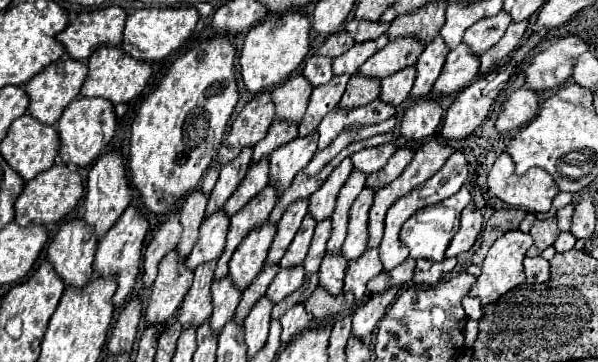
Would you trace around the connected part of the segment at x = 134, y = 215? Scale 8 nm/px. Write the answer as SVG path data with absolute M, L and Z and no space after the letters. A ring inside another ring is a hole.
M131 203L123 217L117 219L117 223L105 233L105 237L99 239L99 247L97 247L97 253L95 253L95 273L97 275L115 275L117 277L117 293L113 297L113 303L115 307L123 305L127 301L127 297L131 295L133 291L133 285L135 285L135 279L139 275L139 263L141 263L141 247L143 247L143 241L149 233L149 221L147 217L143 215L143 211L139 209L139 205Z

